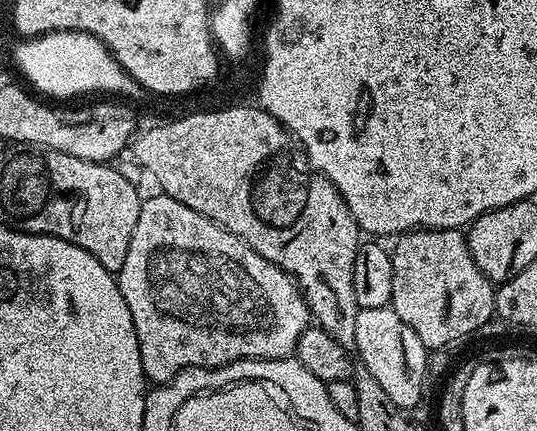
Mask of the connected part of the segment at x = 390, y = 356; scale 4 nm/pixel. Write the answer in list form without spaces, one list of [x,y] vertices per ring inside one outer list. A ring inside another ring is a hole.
[[[390,306],[365,308],[357,312],[357,336],[354,353],[359,354],[358,361],[381,384],[381,388],[404,412],[411,409],[423,398],[423,385],[427,382],[427,354],[429,347],[421,344],[421,336],[397,316]]]

